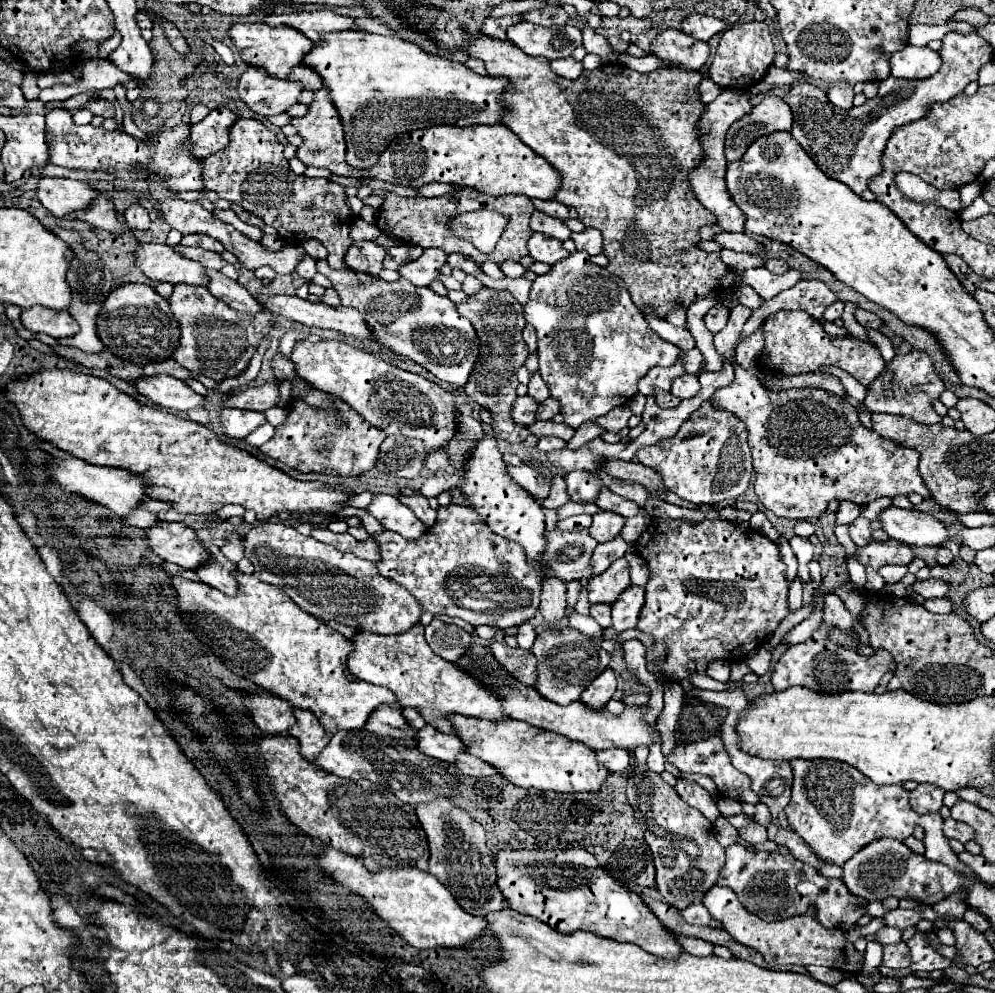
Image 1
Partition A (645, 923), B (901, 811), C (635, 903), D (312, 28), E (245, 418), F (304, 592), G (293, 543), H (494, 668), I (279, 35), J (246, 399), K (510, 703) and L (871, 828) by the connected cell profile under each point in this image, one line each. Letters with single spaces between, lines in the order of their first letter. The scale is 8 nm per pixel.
A C
B L
D
E
F G
H K
I
J

